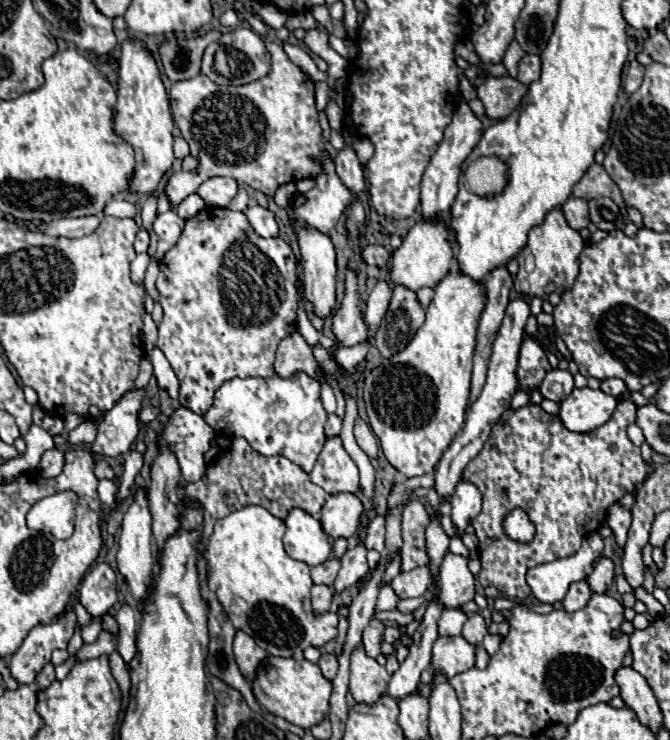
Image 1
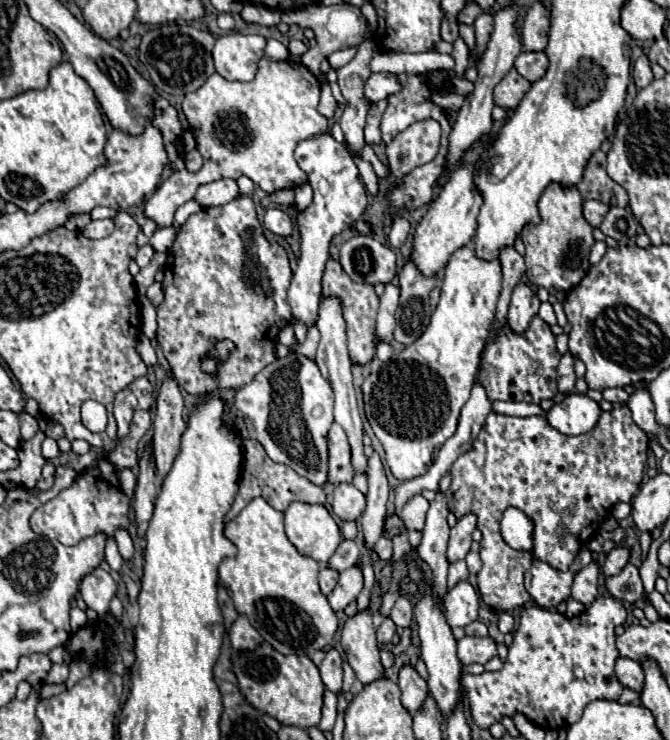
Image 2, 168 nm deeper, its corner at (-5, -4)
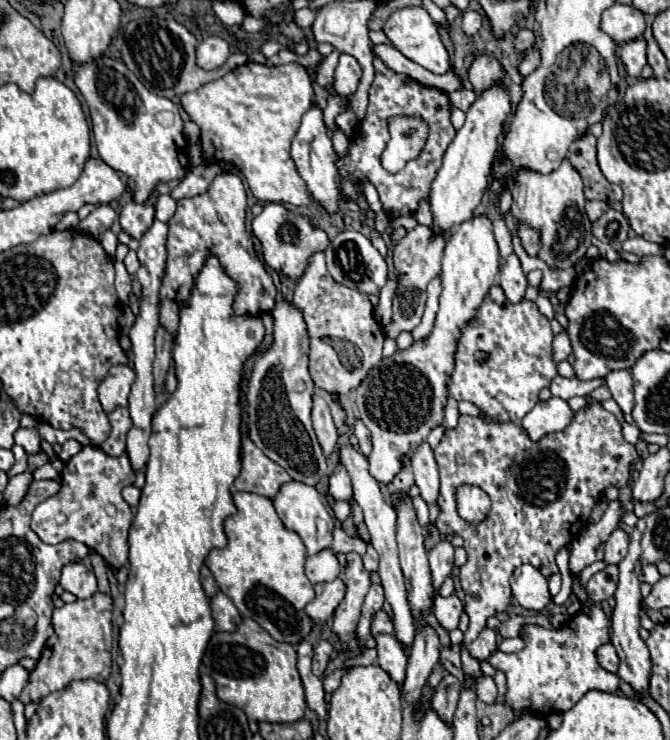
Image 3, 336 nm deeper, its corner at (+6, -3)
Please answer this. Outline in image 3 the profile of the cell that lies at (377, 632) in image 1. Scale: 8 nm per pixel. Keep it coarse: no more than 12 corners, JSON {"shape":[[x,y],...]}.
{"shape":[[379,611],[371,623],[371,635],[393,633],[393,623],[385,611]]}

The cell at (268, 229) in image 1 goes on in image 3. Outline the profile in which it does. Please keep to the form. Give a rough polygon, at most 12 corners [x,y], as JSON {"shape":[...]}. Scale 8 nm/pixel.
{"shape":[[281,203],[251,223],[269,267],[301,277],[327,235]]}

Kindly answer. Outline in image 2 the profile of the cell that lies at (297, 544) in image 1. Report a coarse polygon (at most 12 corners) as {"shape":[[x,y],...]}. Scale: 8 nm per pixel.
{"shape":[[292,502],[286,536],[328,562],[342,542],[324,504]]}

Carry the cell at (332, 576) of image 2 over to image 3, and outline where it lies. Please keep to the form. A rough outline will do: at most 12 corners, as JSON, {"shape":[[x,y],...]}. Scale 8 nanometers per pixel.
{"shape":[[331,549],[307,557],[305,575],[313,585],[333,581],[341,567]]}

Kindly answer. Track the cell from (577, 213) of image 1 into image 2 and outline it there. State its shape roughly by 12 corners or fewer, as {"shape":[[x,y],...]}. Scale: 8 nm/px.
{"shape":[[600,200],[584,202],[584,216],[600,226],[608,206]]}

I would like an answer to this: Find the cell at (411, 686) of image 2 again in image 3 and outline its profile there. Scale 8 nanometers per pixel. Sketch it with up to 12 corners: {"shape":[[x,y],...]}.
{"shape":[[393,635],[377,637],[377,663],[401,687],[407,655]]}

